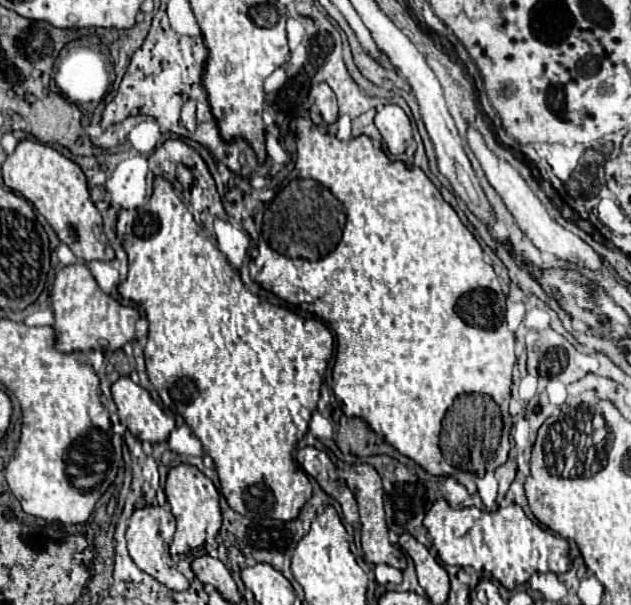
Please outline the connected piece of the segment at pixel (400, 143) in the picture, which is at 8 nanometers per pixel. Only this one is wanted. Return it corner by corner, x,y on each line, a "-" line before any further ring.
387,103
381,111
375,115
375,127
379,129
381,137
387,143
387,149
393,155
399,155
407,149
407,143
411,141
411,121
405,115
405,111
399,105

